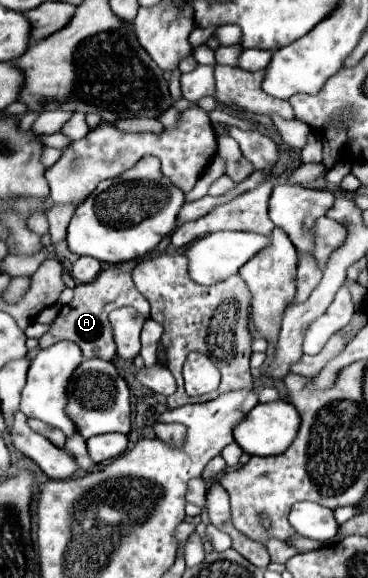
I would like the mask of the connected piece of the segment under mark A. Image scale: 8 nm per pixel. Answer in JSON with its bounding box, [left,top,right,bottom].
[39,256,149,360]

